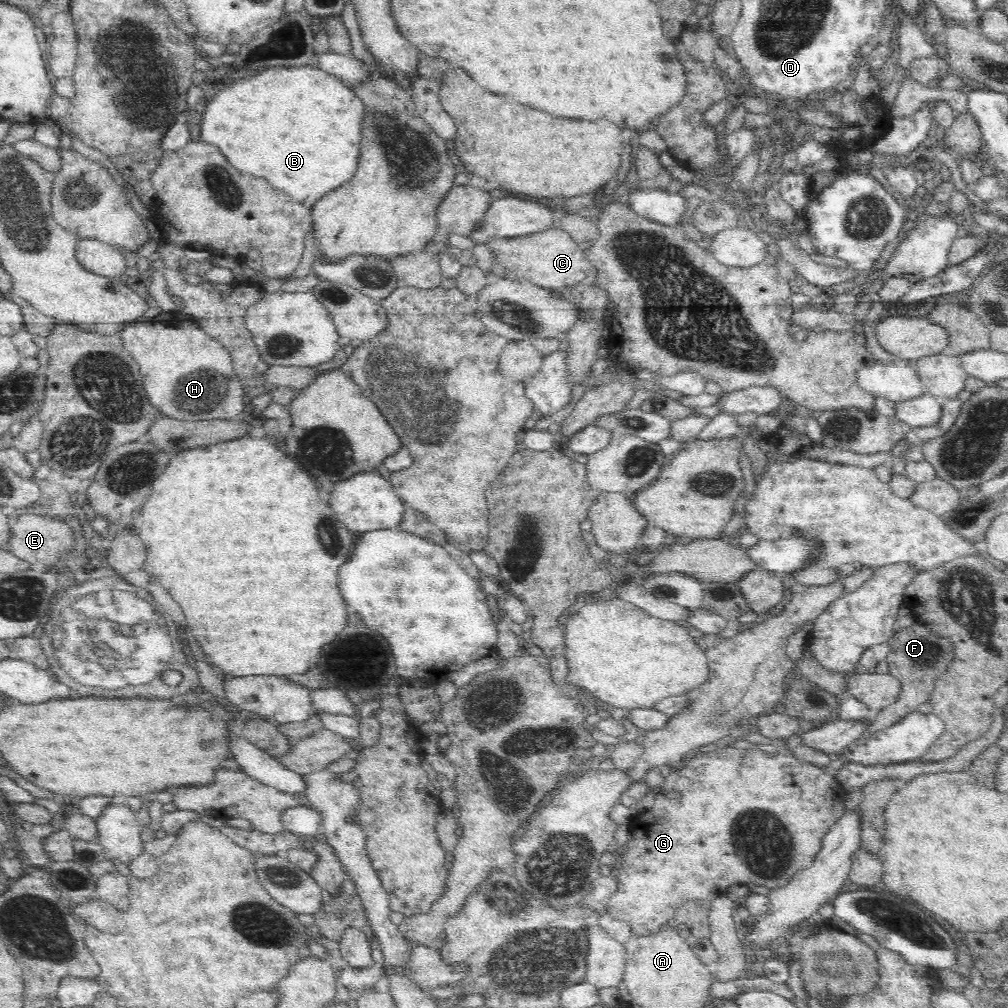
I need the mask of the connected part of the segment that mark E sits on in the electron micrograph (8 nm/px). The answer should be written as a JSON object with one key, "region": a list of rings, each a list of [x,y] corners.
{"region":[[[20,512],[17,520],[11,522],[10,540],[6,550],[26,562],[58,562],[62,552],[68,556],[68,552],[76,544],[76,536],[70,527],[72,523],[62,521],[60,517]]]}

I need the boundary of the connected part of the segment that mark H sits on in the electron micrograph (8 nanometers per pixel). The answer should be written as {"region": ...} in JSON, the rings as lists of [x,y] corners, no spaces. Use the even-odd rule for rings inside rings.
{"region":[[[193,320],[167,325],[140,321],[120,332],[126,350],[136,358],[146,396],[166,417],[200,416],[204,420],[229,420],[245,406],[246,390],[235,374],[226,347]]]}

